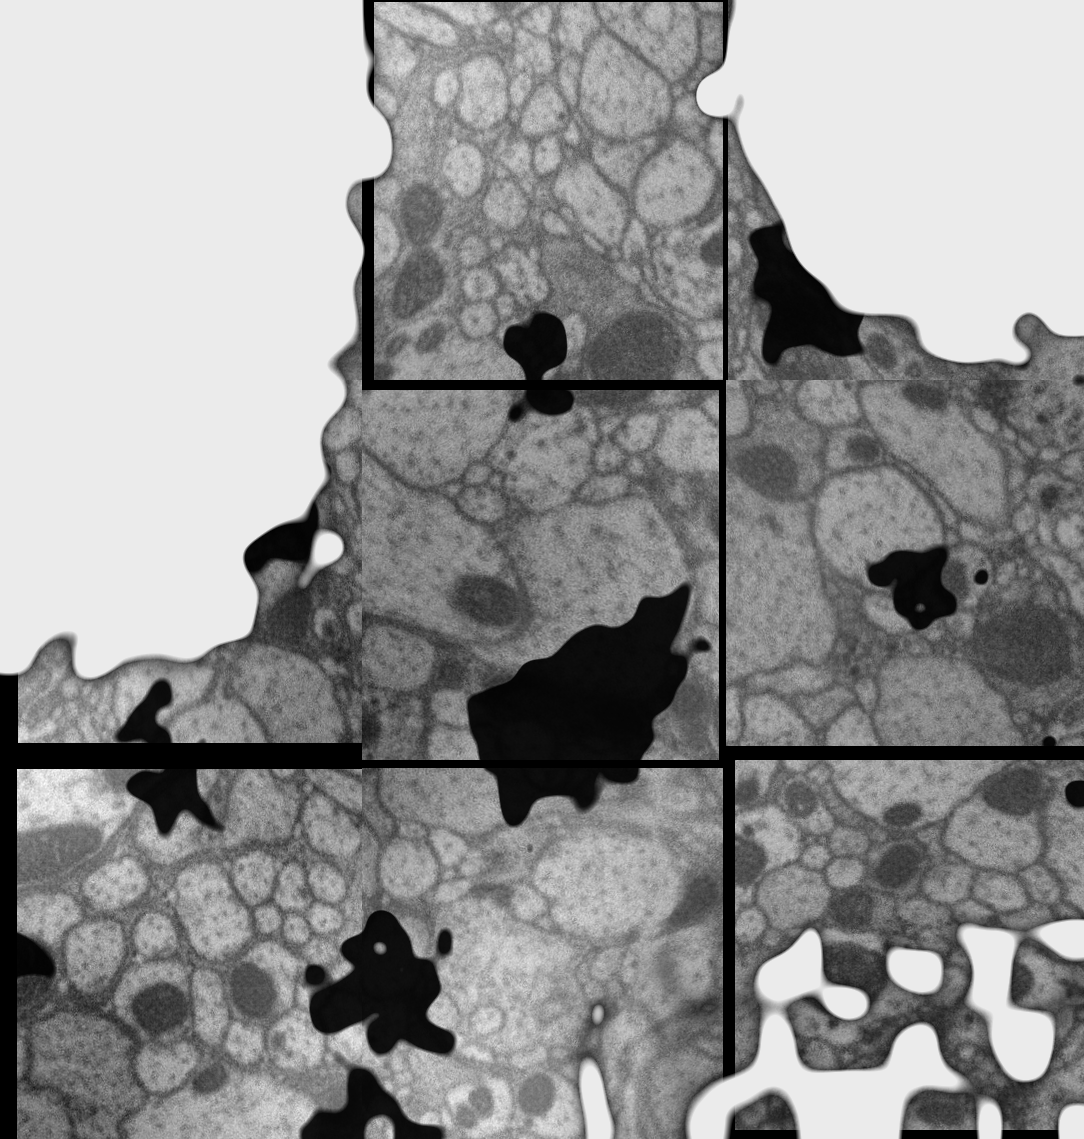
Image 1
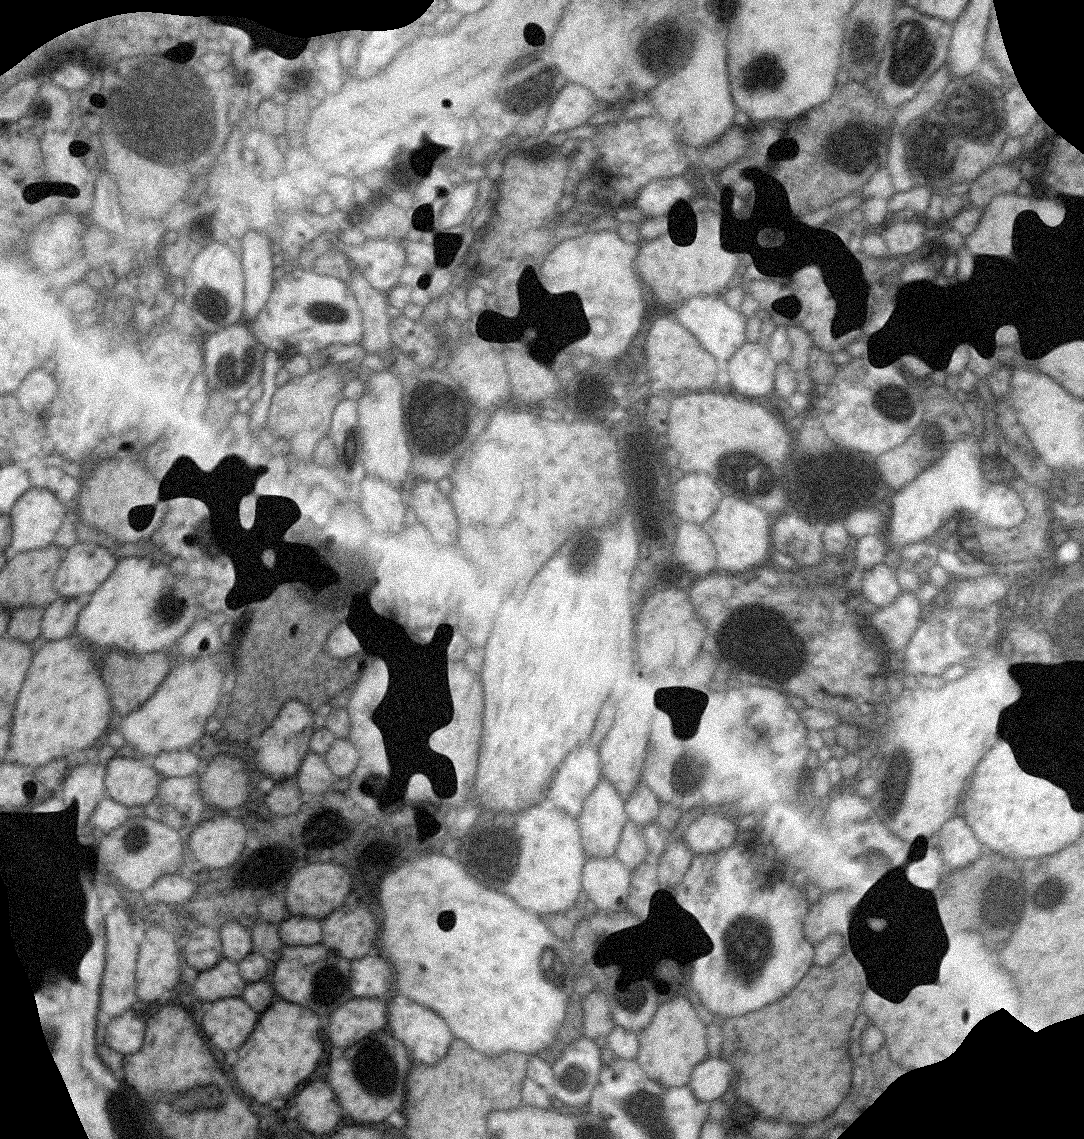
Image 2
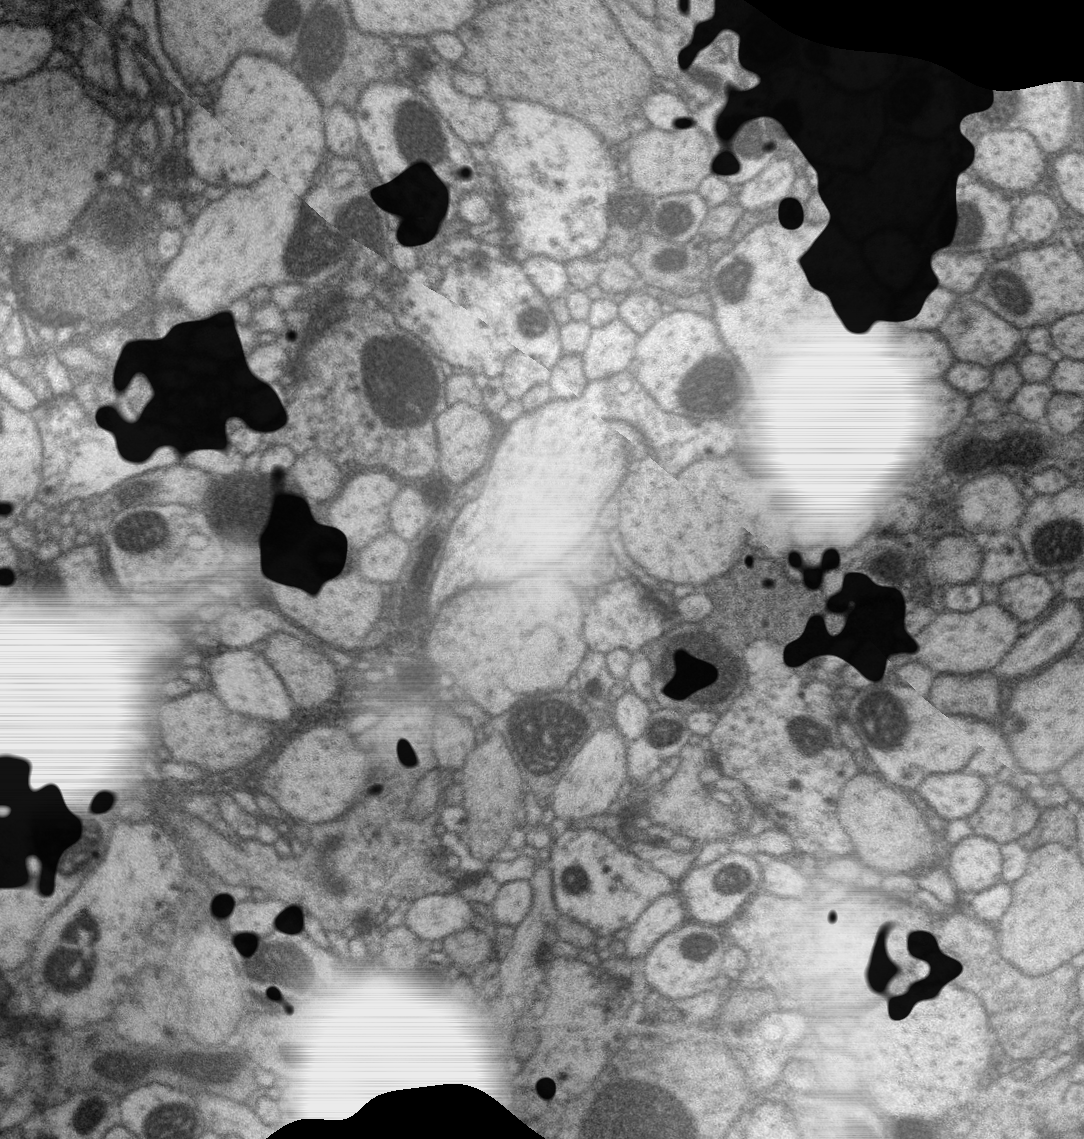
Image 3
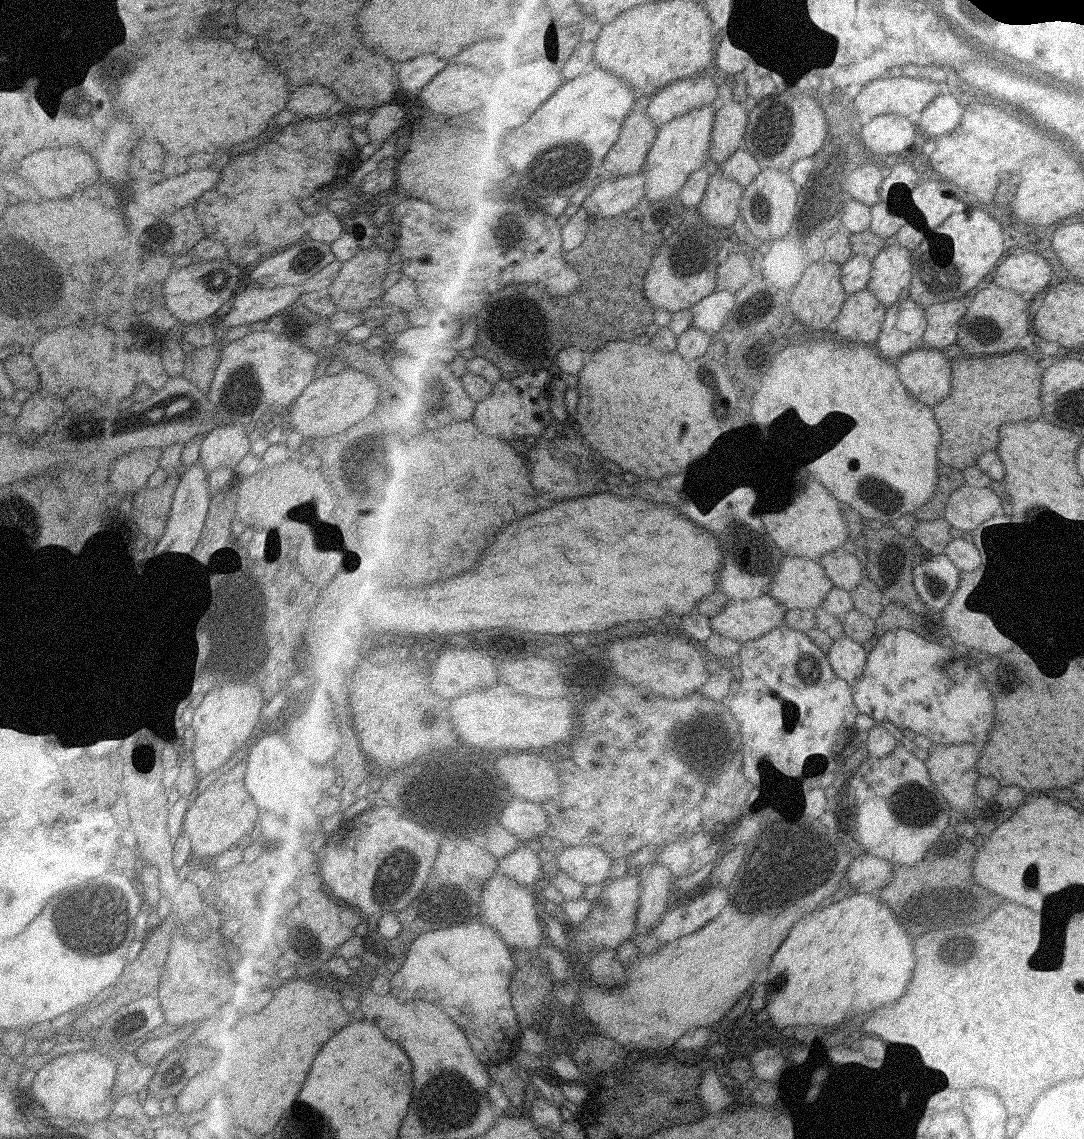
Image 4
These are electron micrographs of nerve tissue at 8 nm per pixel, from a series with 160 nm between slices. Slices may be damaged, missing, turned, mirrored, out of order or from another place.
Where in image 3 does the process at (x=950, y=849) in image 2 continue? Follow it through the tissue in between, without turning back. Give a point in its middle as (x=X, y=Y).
(x=340, y=133)

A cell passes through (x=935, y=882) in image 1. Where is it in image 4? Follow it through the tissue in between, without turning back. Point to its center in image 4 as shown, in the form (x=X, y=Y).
(x=844, y=569)

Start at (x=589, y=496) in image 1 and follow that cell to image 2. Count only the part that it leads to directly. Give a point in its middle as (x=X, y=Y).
(x=429, y=506)

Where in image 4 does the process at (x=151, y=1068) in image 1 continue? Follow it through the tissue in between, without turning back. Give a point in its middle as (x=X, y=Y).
(x=927, y=374)

